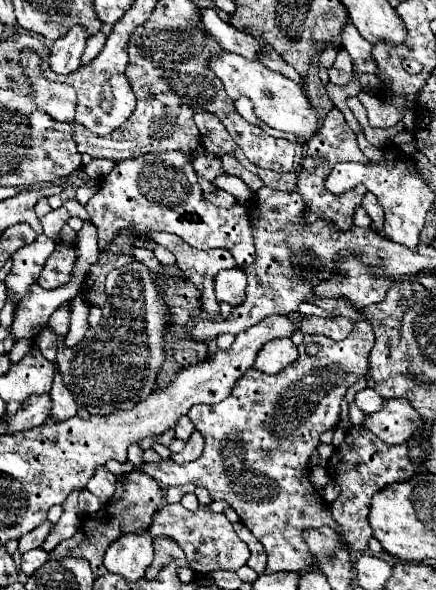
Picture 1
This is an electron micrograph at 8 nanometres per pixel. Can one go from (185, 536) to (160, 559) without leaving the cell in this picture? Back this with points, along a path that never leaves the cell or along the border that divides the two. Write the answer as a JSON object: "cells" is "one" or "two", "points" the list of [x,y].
{"cells":"two","points":[[155,537],[165,536],[175,540],[184,551],[184,554],[186,554],[186,560],[188,560],[188,564],[191,567]]}

